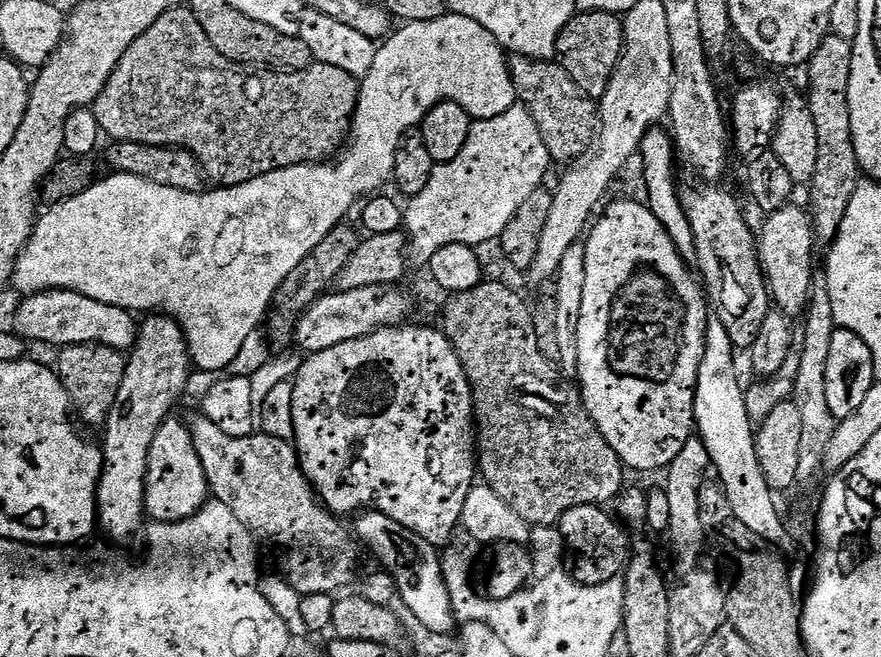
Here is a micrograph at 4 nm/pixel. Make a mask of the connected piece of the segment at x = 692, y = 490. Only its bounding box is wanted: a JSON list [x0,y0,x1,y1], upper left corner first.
[664,436,711,580]

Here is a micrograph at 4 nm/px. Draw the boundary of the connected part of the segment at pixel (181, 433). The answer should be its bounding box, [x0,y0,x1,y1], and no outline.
[144,419,210,522]

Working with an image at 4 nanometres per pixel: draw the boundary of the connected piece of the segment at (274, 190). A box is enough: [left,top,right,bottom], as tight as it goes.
[14,14,518,370]

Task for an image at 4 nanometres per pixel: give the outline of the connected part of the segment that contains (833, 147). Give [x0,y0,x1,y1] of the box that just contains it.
[806,34,862,245]

